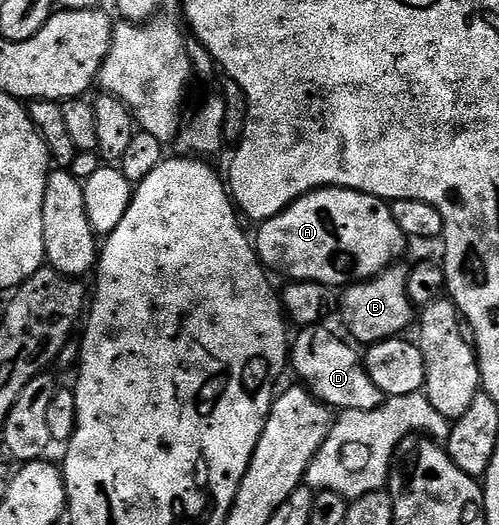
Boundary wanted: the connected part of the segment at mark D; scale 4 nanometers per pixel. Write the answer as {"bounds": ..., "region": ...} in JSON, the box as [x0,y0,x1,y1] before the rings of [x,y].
{"bounds":[290,325,387,411],"region":[[[324,325],[303,326],[290,345],[290,365],[317,398],[324,404],[343,411],[376,410],[387,400],[385,394],[370,379],[363,360],[347,340],[342,341]]]}

